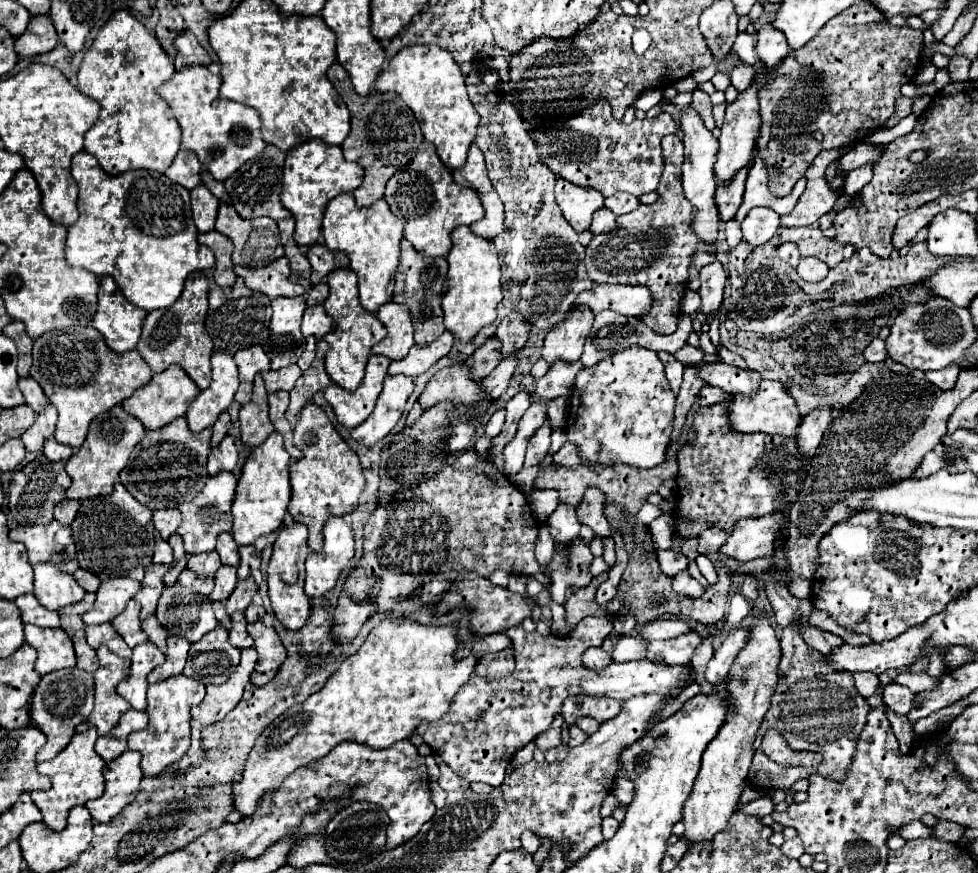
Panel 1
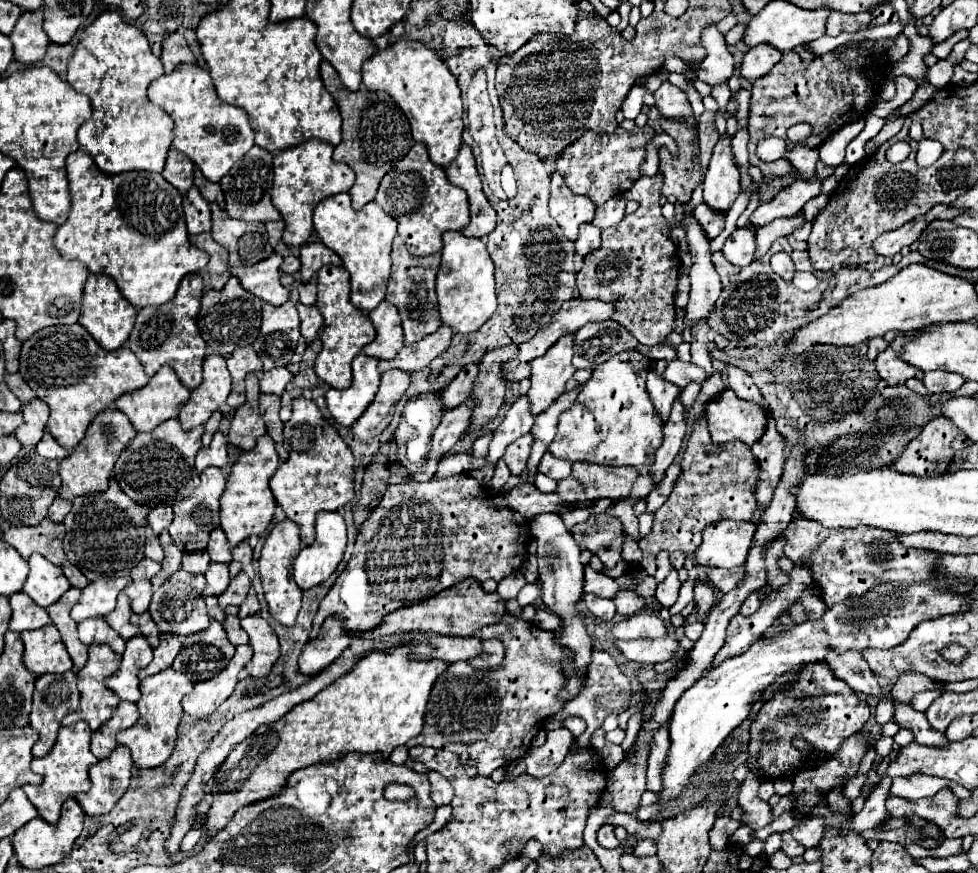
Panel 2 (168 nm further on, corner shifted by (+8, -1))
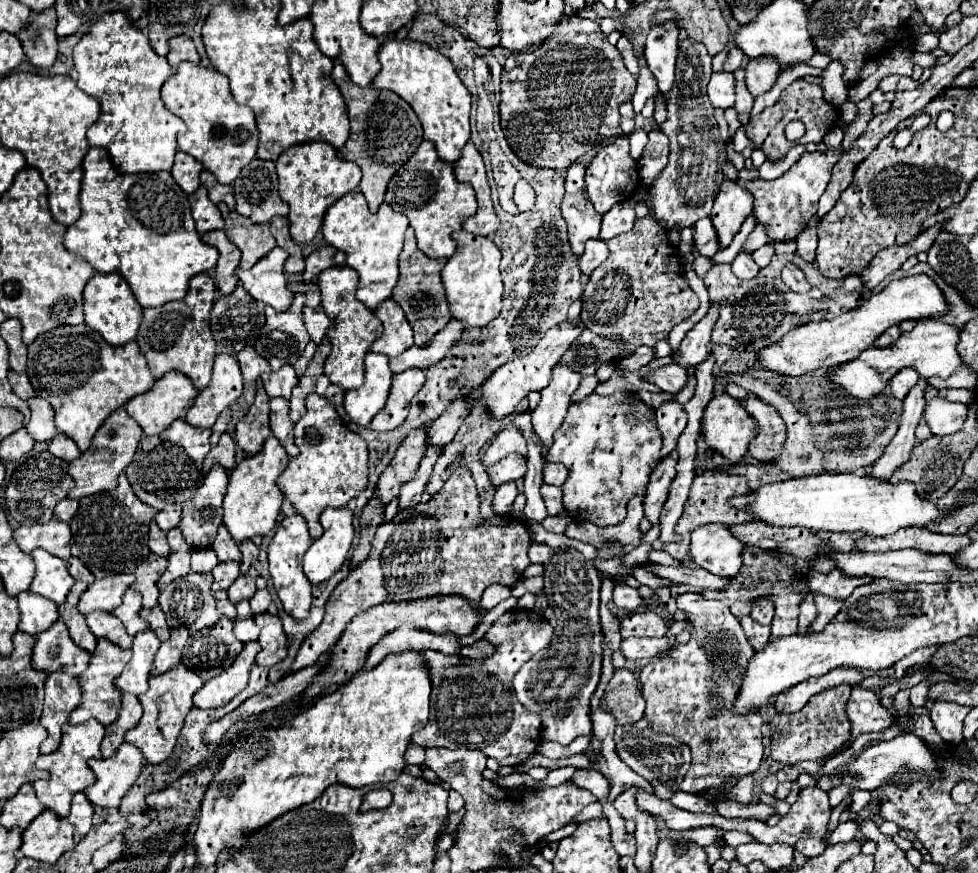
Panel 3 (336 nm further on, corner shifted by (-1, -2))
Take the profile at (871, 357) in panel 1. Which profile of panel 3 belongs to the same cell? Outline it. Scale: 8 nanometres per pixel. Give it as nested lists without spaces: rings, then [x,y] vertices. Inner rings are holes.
[[[893,326],[893,328],[889,328],[889,330],[885,330],[877,340],[875,340],[875,346],[879,346],[879,348],[885,348],[885,346],[889,346],[889,344],[893,344],[893,340],[897,340],[897,336],[901,336],[901,330],[899,330],[899,326]]]

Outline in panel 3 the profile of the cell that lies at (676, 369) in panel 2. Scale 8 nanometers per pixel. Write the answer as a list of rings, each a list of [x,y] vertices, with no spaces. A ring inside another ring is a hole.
[[[669,364],[669,366],[659,366],[655,370],[651,370],[645,376],[647,382],[659,386],[661,392],[669,392],[669,394],[677,394],[685,382],[687,382],[687,372],[679,368],[679,364]]]

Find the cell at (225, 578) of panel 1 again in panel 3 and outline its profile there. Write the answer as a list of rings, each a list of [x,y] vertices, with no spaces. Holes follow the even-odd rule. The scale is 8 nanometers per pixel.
[[[237,560],[219,562],[217,568],[213,568],[213,576],[215,576],[213,590],[227,590],[239,576],[239,562]]]

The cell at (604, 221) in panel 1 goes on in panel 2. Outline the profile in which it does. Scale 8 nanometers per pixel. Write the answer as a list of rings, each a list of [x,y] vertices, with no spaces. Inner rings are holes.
[[[582,223],[576,239],[576,253],[584,257],[598,247],[600,247],[600,229],[594,223]]]

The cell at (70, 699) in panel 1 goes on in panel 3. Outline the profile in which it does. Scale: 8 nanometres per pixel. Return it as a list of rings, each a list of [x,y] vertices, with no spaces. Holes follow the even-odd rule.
[[[53,672],[45,682],[45,704],[41,714],[41,724],[47,728],[49,736],[41,742],[41,754],[57,750],[61,742],[61,726],[67,722],[69,714],[81,702],[81,688],[77,678],[65,672]]]

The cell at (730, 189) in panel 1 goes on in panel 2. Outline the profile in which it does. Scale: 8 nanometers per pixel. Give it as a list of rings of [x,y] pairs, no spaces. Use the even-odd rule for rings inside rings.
[[[700,203],[696,209],[696,219],[700,219],[700,225],[704,227],[704,231],[708,231],[708,237],[714,239],[716,235],[722,233],[724,229],[724,219],[726,219],[726,211],[710,211],[708,205]]]

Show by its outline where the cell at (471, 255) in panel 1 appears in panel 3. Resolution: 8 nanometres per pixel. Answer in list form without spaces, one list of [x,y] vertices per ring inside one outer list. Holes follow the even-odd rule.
[[[465,230],[453,232],[453,240],[457,242],[457,250],[447,260],[441,272],[451,314],[453,318],[465,322],[467,326],[485,326],[501,312],[501,294],[503,294],[503,282],[499,274],[501,252],[493,244],[493,240],[469,234]]]

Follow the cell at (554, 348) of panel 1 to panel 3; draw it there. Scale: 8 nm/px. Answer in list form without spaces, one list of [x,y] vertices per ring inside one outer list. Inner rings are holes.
[[[555,366],[547,388],[541,390],[541,402],[533,410],[533,432],[541,442],[541,450],[549,450],[555,430],[563,424],[567,408],[571,406],[571,394],[579,388],[581,376],[569,372],[569,368]]]

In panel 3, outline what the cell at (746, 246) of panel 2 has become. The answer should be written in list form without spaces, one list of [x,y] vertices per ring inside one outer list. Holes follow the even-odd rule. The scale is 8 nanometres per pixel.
[[[739,252],[737,258],[733,260],[731,270],[741,280],[753,280],[757,276],[757,272],[759,272],[759,266],[753,262],[751,256],[745,256],[745,252]]]

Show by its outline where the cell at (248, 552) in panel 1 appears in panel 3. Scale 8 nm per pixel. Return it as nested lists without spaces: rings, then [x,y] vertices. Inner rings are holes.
[[[245,540],[239,544],[239,550],[243,554],[243,560],[241,560],[241,574],[245,574],[249,570],[249,566],[257,560],[257,554],[259,554],[259,548],[251,542],[251,540]]]

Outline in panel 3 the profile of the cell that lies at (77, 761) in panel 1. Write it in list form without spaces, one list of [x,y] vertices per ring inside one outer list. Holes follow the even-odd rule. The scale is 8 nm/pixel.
[[[87,720],[85,724],[77,724],[77,726],[67,722],[63,726],[61,746],[55,752],[41,754],[37,758],[37,766],[49,770],[49,780],[33,782],[37,798],[45,804],[45,808],[49,808],[55,814],[59,814],[61,818],[65,818],[69,814],[73,794],[81,792],[85,786],[91,786],[95,782],[95,772],[89,768],[87,760],[89,758],[101,758],[99,744],[103,740],[103,734],[105,734],[105,726],[101,722],[97,722],[97,720]]]

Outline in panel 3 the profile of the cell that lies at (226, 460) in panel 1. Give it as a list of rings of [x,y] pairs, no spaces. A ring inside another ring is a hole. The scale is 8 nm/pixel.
[[[223,434],[219,444],[215,448],[211,448],[211,452],[205,456],[203,460],[203,472],[209,472],[209,468],[213,464],[221,464],[223,468],[231,470],[235,466],[235,440],[231,438],[231,434]]]

